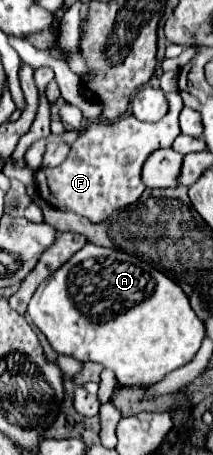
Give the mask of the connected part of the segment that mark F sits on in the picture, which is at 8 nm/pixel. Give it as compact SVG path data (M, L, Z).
M167 93L169 113L159 123L137 121L131 117L121 117L113 123L95 123L83 131L71 145L67 159L53 169L39 169L35 173L39 195L59 211L73 211L87 217L91 223L103 223L113 211L135 203L145 185L141 181L141 167L149 153L157 147L171 147L179 131L179 113L183 101L179 93Z

